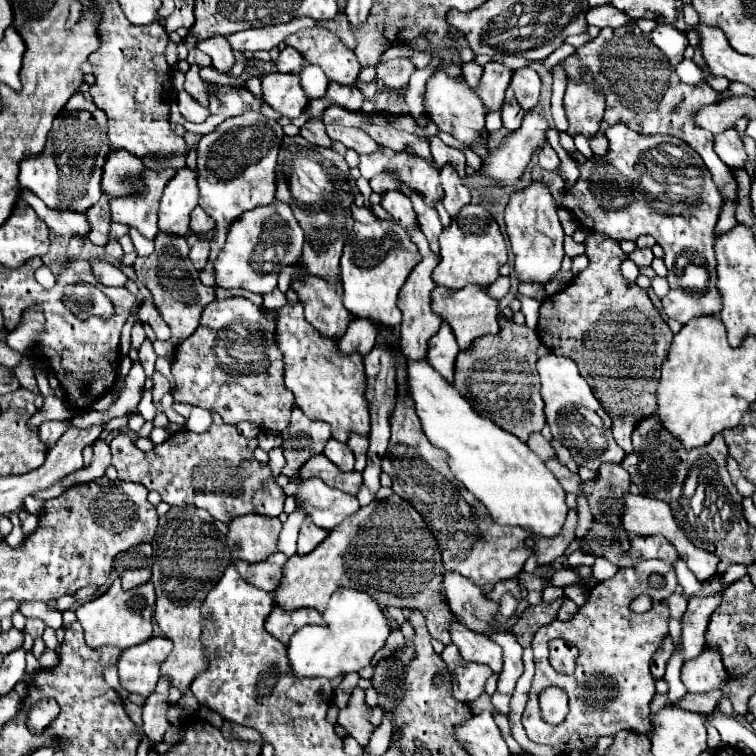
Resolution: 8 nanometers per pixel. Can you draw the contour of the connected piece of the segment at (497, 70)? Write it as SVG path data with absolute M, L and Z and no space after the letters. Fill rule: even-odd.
M489 61L483 67L483 77L481 77L481 87L477 89L477 95L483 99L487 111L497 111L503 103L505 89L509 87L513 77L513 71L505 67L499 61Z

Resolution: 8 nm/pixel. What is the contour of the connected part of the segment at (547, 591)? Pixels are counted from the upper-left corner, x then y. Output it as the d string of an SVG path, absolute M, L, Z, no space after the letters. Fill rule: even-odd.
M549 583L549 585L543 587L541 595L543 595L543 603L551 603L551 601L555 601L555 599L561 599L563 589L561 589L561 587L555 587L555 585Z

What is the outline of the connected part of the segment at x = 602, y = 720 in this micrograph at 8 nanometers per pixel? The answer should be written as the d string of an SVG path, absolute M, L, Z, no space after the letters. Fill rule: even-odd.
M661 559L641 561L637 567L619 569L611 579L595 585L589 591L585 605L579 607L573 619L555 619L535 633L531 641L535 653L535 677L523 713L523 727L531 741L551 745L553 749L563 749L559 753L569 755L573 751L589 753L589 749L593 749L597 739L603 735L615 735L623 729L637 733L649 731L649 703L655 695L655 679L649 671L649 665L653 653L669 633L667 597L675 591L675 587L677 577L669 563L661 563ZM651 573L661 573L667 585L663 589L651 589L647 581ZM643 593L653 599L651 609L647 613L631 611L629 605L633 599ZM555 637L563 637L579 649L577 669L571 677L557 673L547 663L547 643ZM547 687L559 687L569 695L569 715L559 725L551 725L541 719L539 693Z

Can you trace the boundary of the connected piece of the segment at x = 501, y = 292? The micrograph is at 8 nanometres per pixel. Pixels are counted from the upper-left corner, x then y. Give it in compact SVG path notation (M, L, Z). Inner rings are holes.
M499 277L495 283L491 283L489 285L489 295L493 297L497 297L497 299L503 299L507 293L509 293L509 289L511 289L511 277Z

